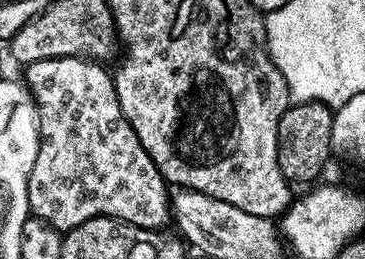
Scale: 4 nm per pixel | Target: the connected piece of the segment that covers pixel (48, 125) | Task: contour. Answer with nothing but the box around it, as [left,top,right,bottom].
[25,56,172,230]

